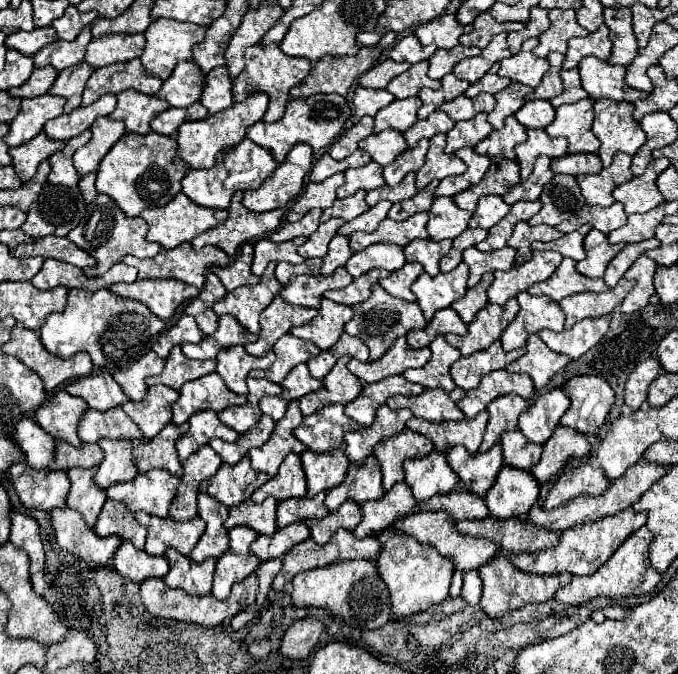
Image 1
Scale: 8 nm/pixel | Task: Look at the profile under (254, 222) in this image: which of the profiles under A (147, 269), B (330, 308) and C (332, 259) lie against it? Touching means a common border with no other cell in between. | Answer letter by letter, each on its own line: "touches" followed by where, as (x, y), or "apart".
A: touches (211, 245)
B: apart
C: apart

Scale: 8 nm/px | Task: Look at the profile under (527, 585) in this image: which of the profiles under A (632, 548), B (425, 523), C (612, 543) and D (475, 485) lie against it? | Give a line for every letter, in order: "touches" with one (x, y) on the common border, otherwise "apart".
A: touches (563, 586)
B: touches (488, 561)
C: touches (535, 573)
D: apart

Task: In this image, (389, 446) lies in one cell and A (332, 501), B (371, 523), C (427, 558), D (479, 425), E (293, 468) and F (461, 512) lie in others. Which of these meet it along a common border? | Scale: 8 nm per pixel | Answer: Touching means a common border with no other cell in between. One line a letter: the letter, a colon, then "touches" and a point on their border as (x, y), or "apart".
A: touches (381, 471)
B: touches (393, 485)
C: apart
D: touches (423, 435)
E: apart
F: apart

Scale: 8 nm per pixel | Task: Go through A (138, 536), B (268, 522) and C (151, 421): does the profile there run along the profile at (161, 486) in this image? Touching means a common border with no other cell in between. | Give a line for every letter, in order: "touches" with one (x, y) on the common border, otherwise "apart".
A: touches (121, 503)
B: apart
C: apart

